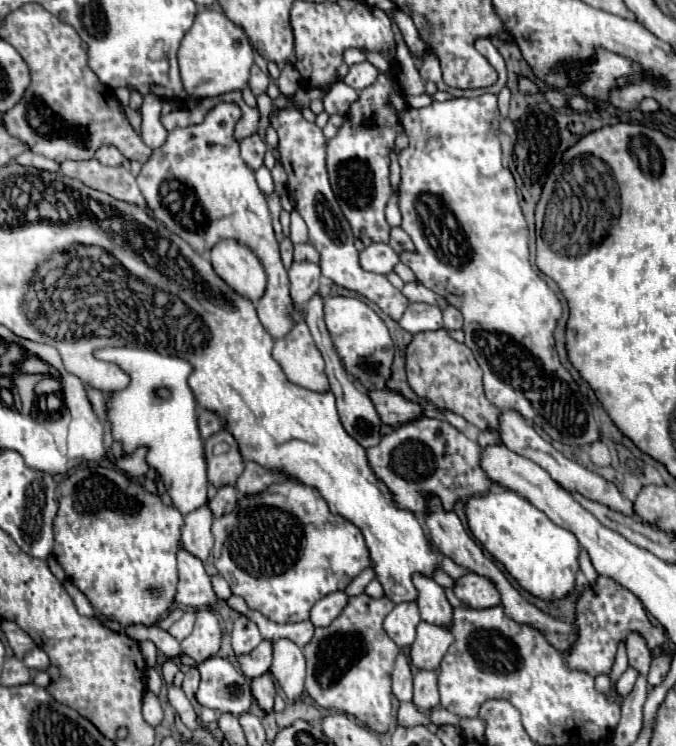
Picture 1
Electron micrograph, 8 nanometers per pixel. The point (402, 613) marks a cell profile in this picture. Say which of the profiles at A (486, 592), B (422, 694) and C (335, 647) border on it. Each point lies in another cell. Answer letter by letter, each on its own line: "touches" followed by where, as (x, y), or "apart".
A: apart
B: apart
C: touches (386, 632)

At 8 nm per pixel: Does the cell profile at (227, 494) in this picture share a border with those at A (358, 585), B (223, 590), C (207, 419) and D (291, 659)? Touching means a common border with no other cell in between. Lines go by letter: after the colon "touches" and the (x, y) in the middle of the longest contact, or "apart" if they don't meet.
A: apart
B: apart
C: apart
D: apart

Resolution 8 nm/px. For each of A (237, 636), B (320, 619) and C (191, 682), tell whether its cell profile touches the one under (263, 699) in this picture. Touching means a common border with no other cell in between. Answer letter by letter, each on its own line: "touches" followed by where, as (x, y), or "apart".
A: apart
B: apart
C: apart

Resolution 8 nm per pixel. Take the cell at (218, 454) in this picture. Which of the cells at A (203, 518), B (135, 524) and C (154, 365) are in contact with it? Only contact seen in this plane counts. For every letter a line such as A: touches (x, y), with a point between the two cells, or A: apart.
A: apart
B: apart
C: touches (205, 463)

